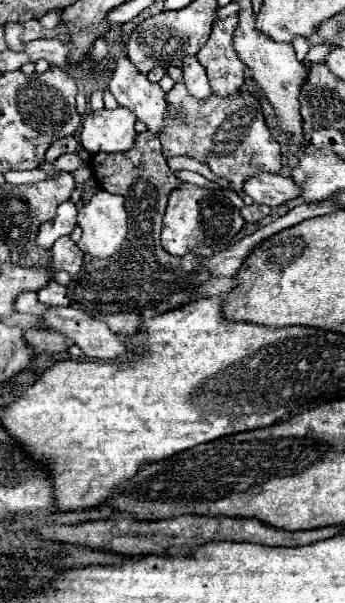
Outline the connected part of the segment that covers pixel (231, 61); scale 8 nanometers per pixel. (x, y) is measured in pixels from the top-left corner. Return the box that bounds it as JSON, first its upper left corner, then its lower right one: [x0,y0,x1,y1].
[197,16,247,94]

